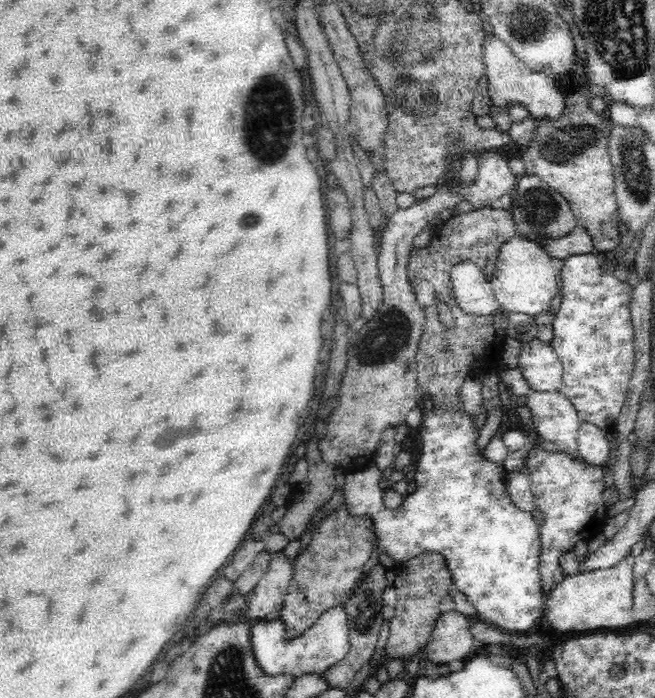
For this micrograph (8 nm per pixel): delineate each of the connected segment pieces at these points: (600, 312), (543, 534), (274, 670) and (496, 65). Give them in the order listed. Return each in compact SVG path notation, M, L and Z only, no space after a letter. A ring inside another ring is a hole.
M578 254L568 256L558 262L560 268L560 292L562 302L560 310L554 316L554 340L550 342L554 354L558 354L564 366L564 378L560 392L574 404L580 422L594 424L596 428L608 432L616 432L616 420L626 406L630 396L630 380L634 376L634 366L638 360L638 338L632 324L632 286L628 282L620 282L614 274L606 270L602 264L602 254Z
M536 444L528 458L526 466L530 468L530 484L534 492L534 502L544 512L544 524L540 530L540 578L542 588L548 594L554 586L552 572L560 568L560 556L574 550L574 544L584 540L590 542L594 534L604 530L604 520L608 518L608 506L602 500L604 494L604 468L592 466L580 460L574 460L566 452L546 452Z
M344 606L330 608L324 612L314 626L304 630L300 636L286 636L286 622L272 620L272 622L254 622L250 646L254 648L254 658L258 666L268 676L302 676L302 674L324 674L328 668L338 664L350 652L350 626L348 626L348 612Z
M496 34L486 36L484 66L486 66L486 78L488 78L488 94L496 108L502 108L502 106L510 108L514 104L522 104L530 110L532 118L536 118L536 120L542 120L542 118L558 120L564 114L564 110L568 106L568 96L562 94L562 90L558 90L556 80L544 72L532 72L510 50L510 46L506 46L506 42L502 42Z

